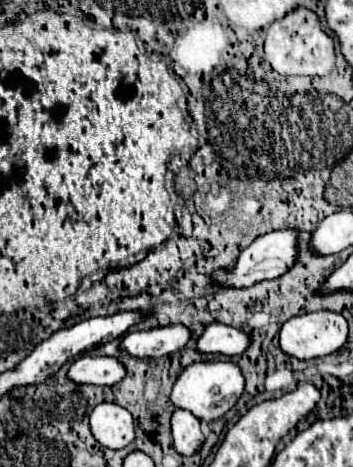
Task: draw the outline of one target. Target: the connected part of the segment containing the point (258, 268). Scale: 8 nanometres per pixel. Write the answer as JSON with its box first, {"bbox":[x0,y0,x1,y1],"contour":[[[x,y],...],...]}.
{"bbox":[211,229,297,289],"contour":[[[295,229],[271,231],[267,235],[257,237],[249,247],[245,247],[231,269],[215,269],[211,273],[211,283],[219,287],[229,287],[229,289],[243,289],[265,279],[277,279],[287,269],[293,267],[295,255],[297,255],[297,231]]]}

